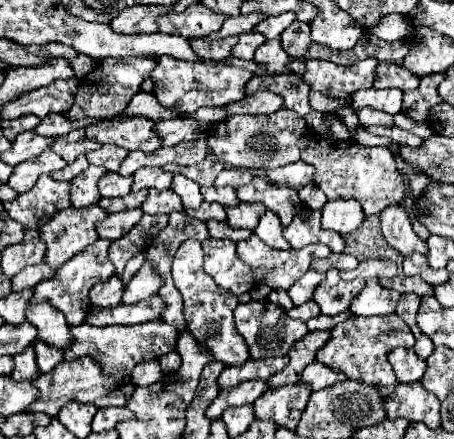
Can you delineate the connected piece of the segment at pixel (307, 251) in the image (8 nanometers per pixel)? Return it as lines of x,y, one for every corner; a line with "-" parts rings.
252,233
250,239
238,243
238,257
252,267
256,283
268,285
272,289
290,289
294,285
294,281
298,281
310,269
310,263
314,257
328,257
328,253
330,253
330,249
324,245
308,245
302,249
288,249
288,251
272,249
266,243
262,243
256,233

